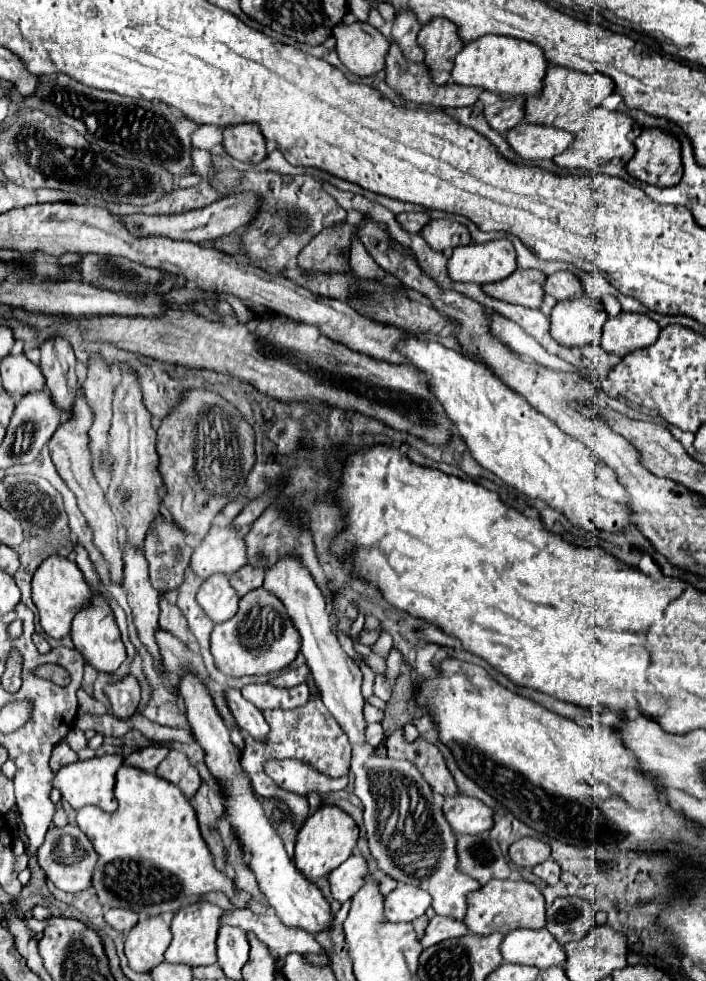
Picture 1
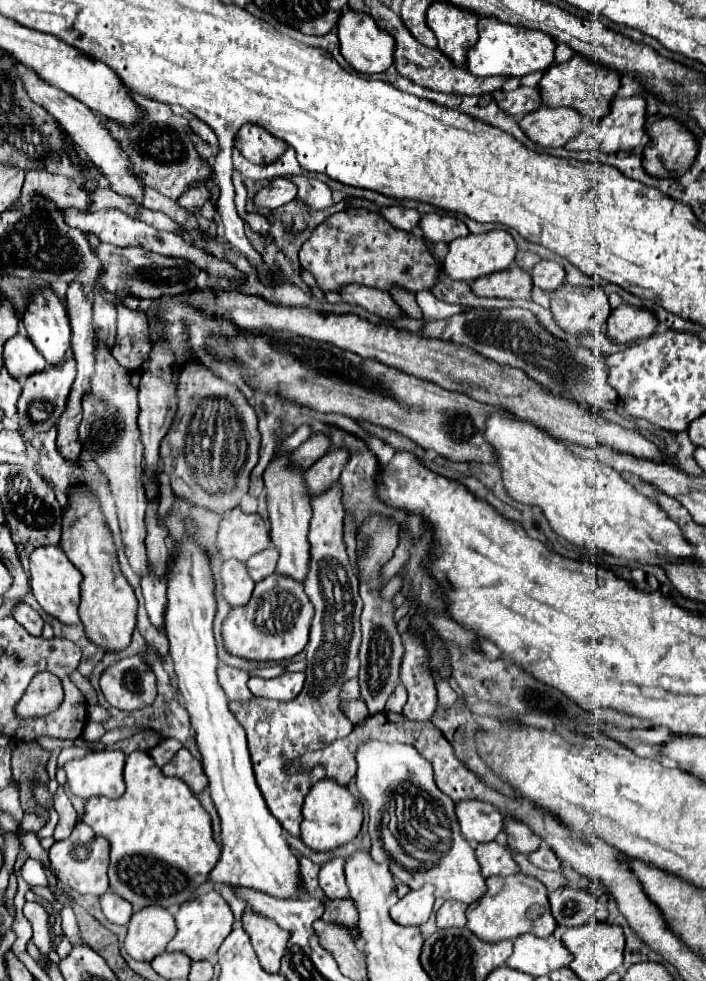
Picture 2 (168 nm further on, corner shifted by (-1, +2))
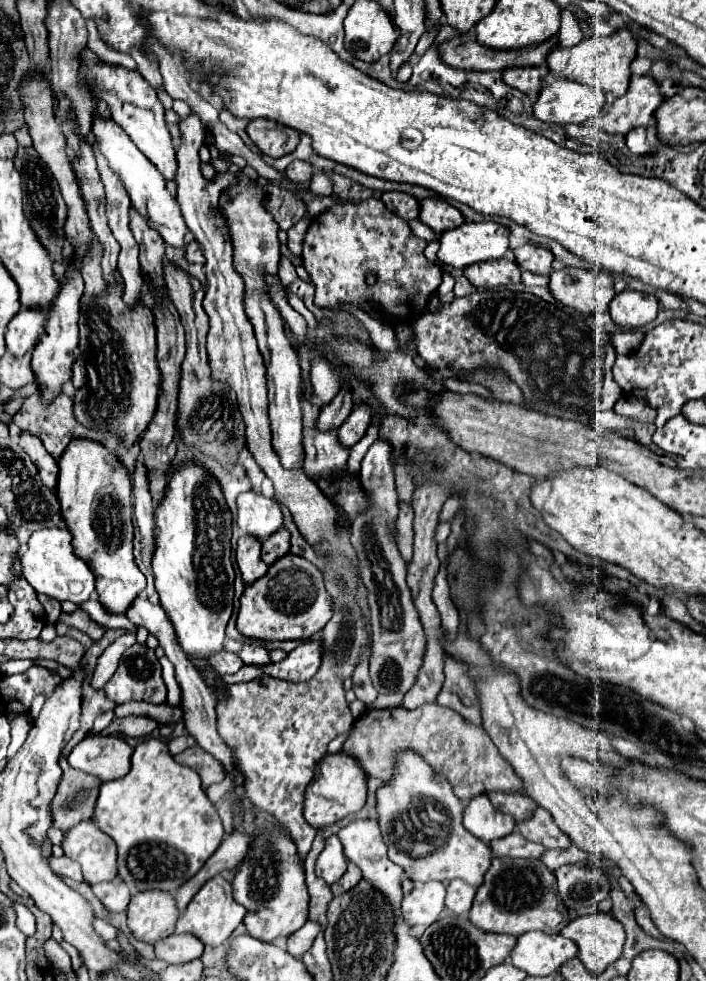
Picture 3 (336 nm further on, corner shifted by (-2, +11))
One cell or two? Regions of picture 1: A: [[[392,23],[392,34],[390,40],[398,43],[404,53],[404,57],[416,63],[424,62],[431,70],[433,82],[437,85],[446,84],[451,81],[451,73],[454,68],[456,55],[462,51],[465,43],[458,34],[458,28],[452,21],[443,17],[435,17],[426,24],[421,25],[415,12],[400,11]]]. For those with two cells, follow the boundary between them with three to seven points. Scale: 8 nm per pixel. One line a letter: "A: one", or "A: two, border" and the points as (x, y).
A: two, border (422, 25), (416, 39), (424, 53), (423, 61)

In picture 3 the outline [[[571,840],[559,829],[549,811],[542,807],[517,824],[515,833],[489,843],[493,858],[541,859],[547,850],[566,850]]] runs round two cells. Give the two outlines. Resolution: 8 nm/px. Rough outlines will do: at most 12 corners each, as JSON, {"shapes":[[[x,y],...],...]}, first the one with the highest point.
{"shapes":[[[540,806],[517,829],[546,850],[566,850],[570,837]],[[518,829],[490,842],[493,858],[538,860],[547,851]]]}

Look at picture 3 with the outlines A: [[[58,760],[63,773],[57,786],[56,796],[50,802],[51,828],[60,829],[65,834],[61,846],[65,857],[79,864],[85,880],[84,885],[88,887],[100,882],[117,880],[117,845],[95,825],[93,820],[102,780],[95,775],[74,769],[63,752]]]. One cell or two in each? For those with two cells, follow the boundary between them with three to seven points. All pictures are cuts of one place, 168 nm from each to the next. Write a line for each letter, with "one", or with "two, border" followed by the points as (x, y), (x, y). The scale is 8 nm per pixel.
A: two, border (92, 820), (87, 819), (78, 822), (64, 833)

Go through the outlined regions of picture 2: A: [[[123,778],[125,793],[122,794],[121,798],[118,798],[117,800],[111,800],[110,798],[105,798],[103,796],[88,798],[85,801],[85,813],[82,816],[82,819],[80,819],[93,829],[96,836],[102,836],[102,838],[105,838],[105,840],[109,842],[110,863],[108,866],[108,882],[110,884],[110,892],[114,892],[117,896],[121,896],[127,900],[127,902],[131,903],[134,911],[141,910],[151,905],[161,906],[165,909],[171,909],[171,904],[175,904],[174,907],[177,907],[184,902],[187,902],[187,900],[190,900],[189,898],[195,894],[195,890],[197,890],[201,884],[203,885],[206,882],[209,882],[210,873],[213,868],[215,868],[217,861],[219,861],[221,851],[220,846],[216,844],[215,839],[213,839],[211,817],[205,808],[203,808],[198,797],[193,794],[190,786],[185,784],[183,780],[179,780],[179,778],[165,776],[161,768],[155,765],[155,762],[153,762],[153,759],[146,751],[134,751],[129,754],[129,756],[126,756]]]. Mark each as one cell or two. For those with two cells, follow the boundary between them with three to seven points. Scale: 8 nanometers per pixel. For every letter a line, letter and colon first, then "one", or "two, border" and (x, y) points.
A: one

